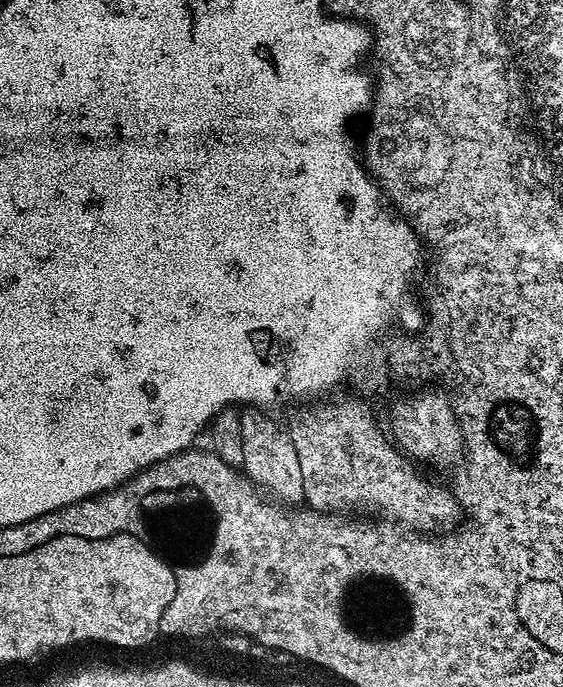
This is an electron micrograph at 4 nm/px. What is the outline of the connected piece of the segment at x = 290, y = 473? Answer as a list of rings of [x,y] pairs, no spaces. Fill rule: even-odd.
[[[264,410],[241,411],[242,449],[245,454],[243,471],[257,488],[273,501],[284,506],[296,506],[304,500],[302,466],[298,463],[298,450],[294,450],[291,431],[276,425],[276,420]]]

